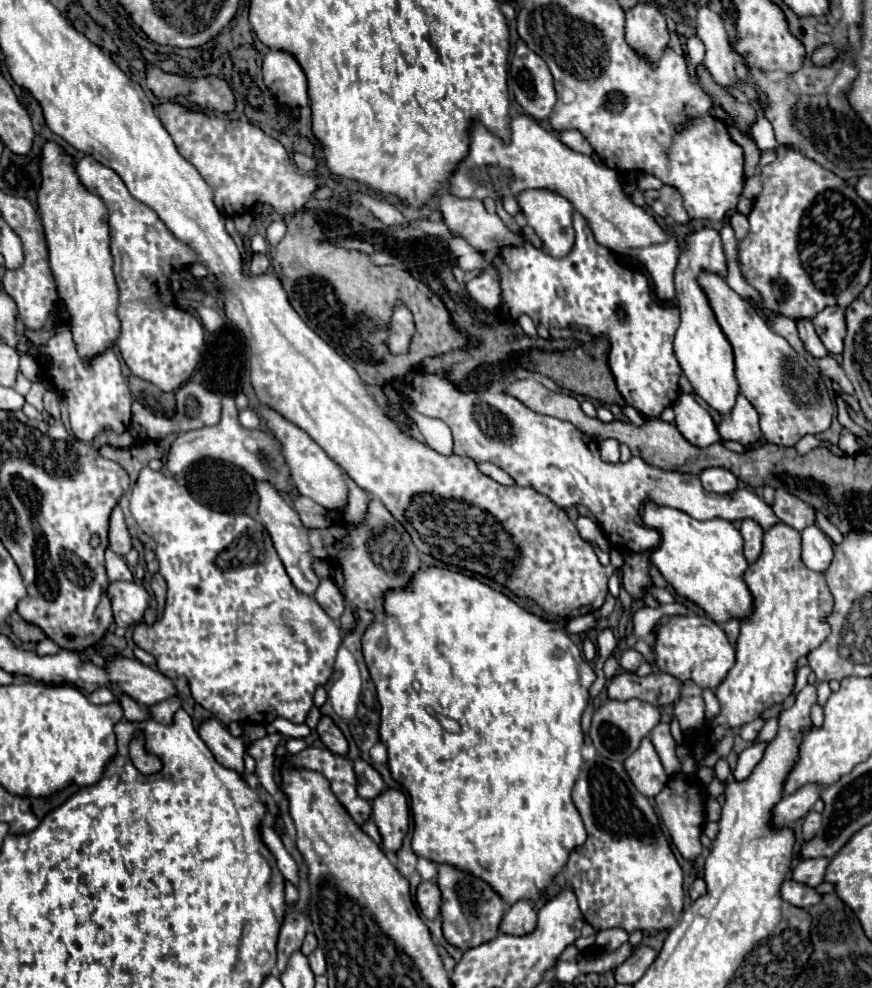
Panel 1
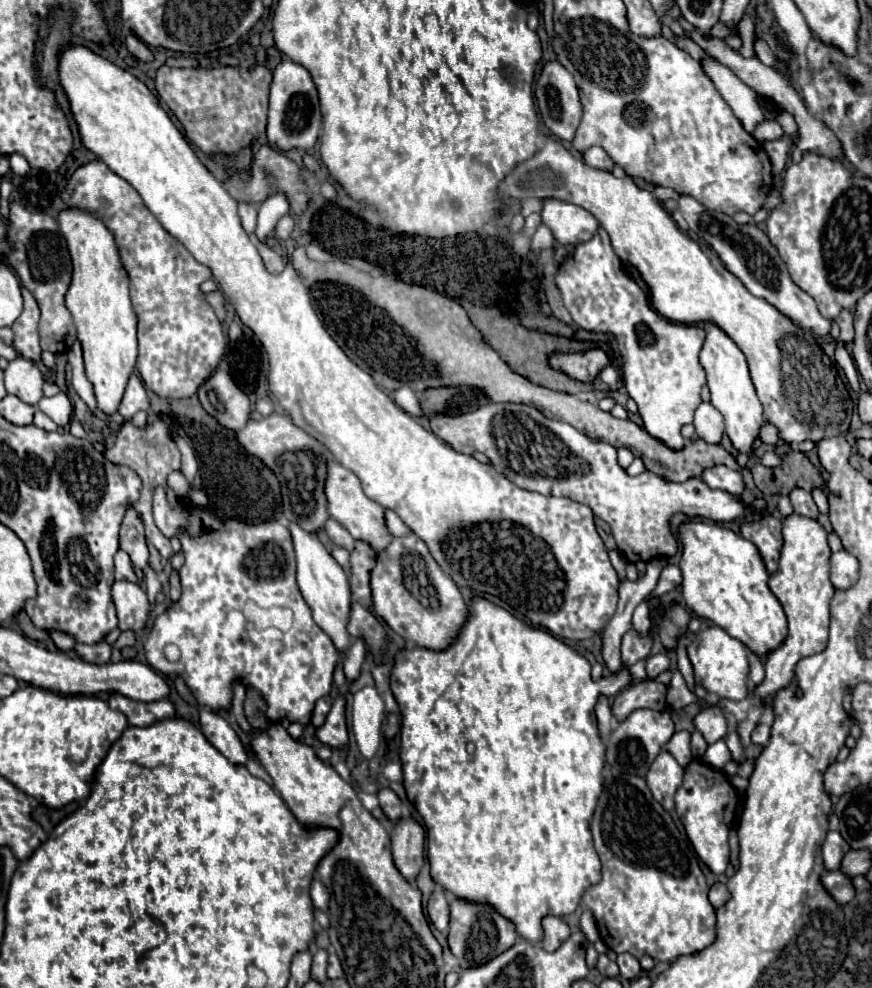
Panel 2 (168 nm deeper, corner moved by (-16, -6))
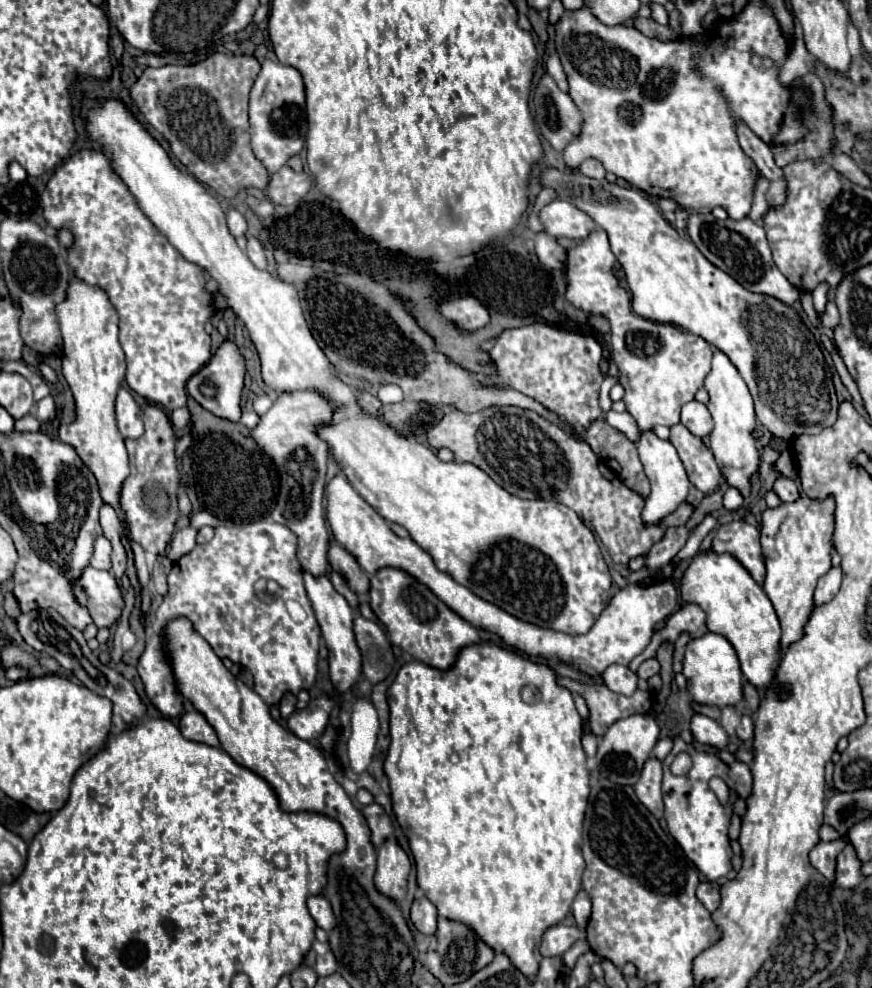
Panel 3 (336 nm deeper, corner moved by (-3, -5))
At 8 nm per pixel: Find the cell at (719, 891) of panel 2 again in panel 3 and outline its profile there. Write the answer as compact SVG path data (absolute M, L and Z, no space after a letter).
M703 882L699 888L697 888L697 898L703 902L703 906L713 912L719 908L719 886L713 884L713 882Z

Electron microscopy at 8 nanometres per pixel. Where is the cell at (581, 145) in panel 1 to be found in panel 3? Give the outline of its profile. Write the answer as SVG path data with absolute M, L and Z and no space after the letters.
M593 158L585 160L585 162L581 164L579 172L585 174L585 176L589 176L589 178L597 178L597 180L603 180L603 178L605 178L605 168L603 168L603 164L601 164L599 160L593 160Z

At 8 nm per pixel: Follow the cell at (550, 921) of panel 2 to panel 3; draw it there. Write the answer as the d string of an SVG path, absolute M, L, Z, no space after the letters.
M557 924L543 934L543 942L541 942L539 952L541 952L541 956L547 956L547 958L563 956L577 940L585 940L583 928Z

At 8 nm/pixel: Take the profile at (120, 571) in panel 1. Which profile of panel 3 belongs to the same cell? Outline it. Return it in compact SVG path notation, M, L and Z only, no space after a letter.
M105 536L95 538L93 556L91 556L89 564L99 570L111 570L111 542Z

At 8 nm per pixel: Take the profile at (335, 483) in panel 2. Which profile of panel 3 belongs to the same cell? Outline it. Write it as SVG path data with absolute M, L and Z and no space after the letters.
M337 476L327 484L327 518L331 524L331 530L337 538L337 542L357 558L361 568L369 572L371 576L381 568L399 568L407 574L411 574L415 580L425 584L439 600L443 600L451 610L455 610L463 620L469 624L497 634L507 648L515 648L517 652L523 652L527 656L541 656L545 660L559 658L565 664L573 666L575 670L587 674L587 676L601 676L609 664L629 664L635 656L639 656L647 644L651 642L655 624L665 620L669 614L673 614L677 606L677 586L671 578L659 580L651 586L637 586L629 584L621 588L609 602L609 606L601 612L597 622L587 634L563 634L549 628L539 628L535 624L523 622L499 606L475 596L469 588L457 584L447 572L441 572L433 558L411 538L399 538L387 524L385 518L381 518L343 478Z

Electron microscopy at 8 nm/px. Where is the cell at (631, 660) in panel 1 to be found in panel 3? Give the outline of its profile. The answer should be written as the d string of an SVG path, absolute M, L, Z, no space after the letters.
M651 658L651 660L645 660L645 662L639 666L637 674L639 674L639 678L643 678L643 680L649 680L651 676L659 674L659 662L657 662L655 658Z

